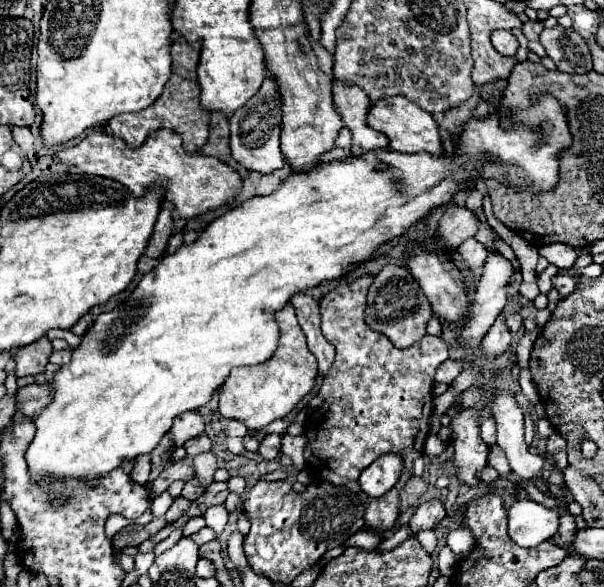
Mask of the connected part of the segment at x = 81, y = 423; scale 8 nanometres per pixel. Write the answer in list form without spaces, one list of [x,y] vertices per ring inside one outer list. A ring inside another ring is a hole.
[[[545,94],[545,98],[539,98],[539,102],[537,102],[537,104],[535,104],[535,106],[531,106],[531,108],[527,108],[527,110],[517,110],[517,112],[515,112],[515,114],[513,114],[513,120],[515,120],[515,126],[513,126],[513,128],[509,128],[509,130],[503,130],[503,128],[499,128],[499,120],[497,120],[497,114],[495,114],[495,112],[491,112],[491,114],[489,114],[489,116],[487,116],[487,118],[481,118],[481,120],[479,120],[479,118],[469,118],[469,120],[467,120],[467,122],[465,122],[465,124],[463,124],[463,130],[461,130],[461,134],[459,134],[459,138],[457,138],[457,140],[459,140],[459,148],[457,148],[457,152],[455,152],[455,154],[453,154],[453,156],[441,156],[441,158],[437,158],[437,156],[431,156],[431,154],[397,154],[397,152],[391,152],[391,150],[387,150],[387,152],[369,152],[369,154],[365,154],[365,156],[363,156],[363,158],[347,158],[347,160],[343,160],[343,162],[331,162],[331,164],[319,164],[319,166],[315,166],[315,168],[313,168],[313,170],[307,170],[307,172],[303,172],[303,174],[299,174],[299,172],[293,172],[293,174],[291,174],[291,176],[289,176],[289,178],[287,178],[287,180],[283,180],[283,182],[281,182],[281,186],[279,186],[279,188],[277,188],[277,190],[275,190],[275,192],[271,192],[271,194],[269,194],[269,196],[253,196],[253,198],[249,198],[249,200],[247,200],[247,202],[243,202],[243,204],[241,204],[241,206],[237,206],[237,208],[231,208],[231,210],[229,210],[229,212],[225,212],[225,214],[223,214],[223,216],[219,216],[219,218],[215,218],[215,220],[213,220],[213,222],[211,222],[211,224],[209,224],[209,226],[207,226],[207,228],[205,228],[205,230],[203,230],[203,232],[201,232],[201,236],[199,236],[199,238],[197,238],[197,240],[195,240],[195,244],[187,244],[187,246],[185,246],[185,244],[183,244],[183,246],[179,246],[179,248],[177,248],[177,250],[175,250],[175,252],[173,252],[173,254],[169,254],[169,256],[163,256],[163,258],[161,258],[161,262],[159,262],[159,266],[157,266],[157,268],[153,268],[153,270],[151,270],[151,272],[147,272],[147,274],[145,274],[145,276],[143,276],[143,278],[141,278],[141,282],[139,282],[139,284],[137,284],[137,288],[135,288],[135,294],[133,294],[133,298],[131,298],[131,308],[117,308],[117,310],[111,310],[111,312],[103,312],[103,314],[99,314],[99,316],[98,316],[98,317],[97,317],[97,319],[96,319],[96,321],[95,321],[95,324],[93,324],[93,326],[91,326],[91,328],[89,328],[89,330],[87,330],[87,332],[85,332],[85,334],[83,334],[83,338],[81,338],[81,344],[79,344],[79,346],[77,346],[77,348],[75,348],[75,350],[73,350],[73,358],[71,358],[71,362],[69,362],[69,364],[65,364],[65,366],[61,366],[61,368],[59,368],[59,370],[57,370],[57,372],[55,372],[55,376],[53,376],[53,380],[51,380],[51,388],[53,388],[53,400],[51,400],[51,404],[49,404],[49,406],[45,406],[45,408],[43,408],[43,410],[41,410],[41,414],[39,414],[39,416],[37,416],[37,418],[35,418],[35,428],[37,428],[37,432],[35,432],[35,438],[33,438],[33,440],[31,440],[31,444],[29,444],[29,448],[27,448],[27,452],[25,452],[25,460],[27,460],[27,468],[29,468],[29,474],[31,474],[31,478],[33,478],[33,480],[37,480],[37,478],[39,478],[39,480],[69,480],[69,478],[75,478],[75,480],[79,480],[79,482],[81,482],[81,484],[85,484],[85,486],[87,486],[87,488],[95,488],[95,486],[97,486],[97,482],[99,482],[99,480],[101,480],[101,478],[103,478],[103,476],[105,476],[105,474],[109,474],[109,472],[111,472],[111,470],[115,470],[115,468],[117,468],[117,466],[121,466],[121,462],[125,462],[125,460],[133,460],[133,458],[137,458],[137,456],[141,456],[141,454],[149,454],[149,452],[151,452],[151,450],[153,450],[153,448],[155,448],[155,446],[157,446],[157,444],[159,444],[159,442],[161,442],[161,438],[163,438],[163,436],[165,436],[165,434],[167,434],[167,432],[169,432],[169,428],[171,428],[171,424],[173,424],[173,418],[175,418],[175,416],[177,416],[177,414],[181,414],[181,412],[187,412],[187,410],[197,410],[197,408],[201,408],[201,406],[205,406],[205,404],[207,404],[207,402],[209,402],[209,398],[211,398],[211,394],[213,394],[213,392],[215,392],[215,390],[217,390],[217,388],[219,388],[219,386],[221,386],[221,384],[223,384],[223,380],[225,380],[225,378],[227,378],[227,376],[229,376],[229,370],[231,370],[231,368],[233,368],[233,366],[247,366],[247,364],[249,364],[249,366],[251,366],[251,364],[259,364],[259,362],[265,362],[265,360],[269,360],[269,358],[271,358],[271,356],[273,356],[273,352],[275,352],[275,348],[277,348],[277,338],[279,338],[279,330],[277,330],[277,324],[275,324],[275,318],[273,318],[273,316],[271,316],[271,312],[275,312],[275,310],[279,310],[279,308],[281,308],[281,306],[285,306],[285,304],[287,304],[287,302],[289,302],[289,298],[291,298],[291,296],[293,296],[293,294],[297,294],[297,292],[301,292],[301,290],[305,290],[305,288],[313,288],[313,286],[317,286],[317,284],[321,284],[321,282],[323,282],[323,280],[337,280],[337,278],[341,278],[341,276],[343,276],[343,274],[345,274],[345,272],[349,272],[349,270],[351,270],[351,268],[353,268],[353,266],[357,266],[357,264],[361,264],[361,262],[365,262],[365,260],[369,260],[369,258],[373,258],[373,256],[375,256],[375,254],[377,254],[377,250],[379,250],[379,246],[383,246],[383,244],[385,244],[385,242],[387,242],[387,240],[391,240],[391,238],[395,238],[395,236],[401,236],[401,234],[405,234],[405,232],[407,232],[407,230],[411,230],[411,228],[413,228],[413,226],[415,226],[415,224],[417,224],[417,220],[421,220],[421,218],[423,218],[423,216],[427,216],[427,214],[429,214],[429,212],[431,212],[431,210],[433,210],[433,208],[437,208],[437,206],[441,206],[441,204],[447,204],[447,202],[451,202],[451,198],[453,198],[453,194],[455,194],[455,192],[457,192],[457,190],[459,190],[459,188],[465,188],[465,182],[467,182],[467,180],[475,180],[475,178],[479,178],[479,176],[481,176],[481,178],[497,178],[497,180],[503,180],[503,182],[509,182],[509,184],[511,184],[511,186],[515,186],[515,188],[529,188],[529,190],[535,190],[535,192],[537,192],[537,190],[549,190],[549,188],[553,188],[553,186],[555,186],[555,184],[557,184],[557,170],[559,170],[559,164],[557,164],[557,158],[559,158],[559,150],[561,150],[561,148],[565,148],[565,146],[569,146],[569,144],[571,144],[571,134],[569,134],[569,128],[567,128],[567,120],[565,120],[565,114],[563,114],[563,108],[561,108],[561,104],[559,104],[559,102],[557,102],[557,100],[555,100],[555,98],[553,98],[553,96],[549,96],[549,94]],[[537,126],[541,126],[541,128],[543,128],[543,130],[545,130],[545,138],[543,138],[543,136],[541,136],[541,134],[535,134],[535,132],[533,132],[533,128],[537,128]],[[381,162],[383,162],[383,164],[387,164],[387,170],[377,170],[377,168],[375,168],[375,166],[377,166],[377,164],[381,164]]]

